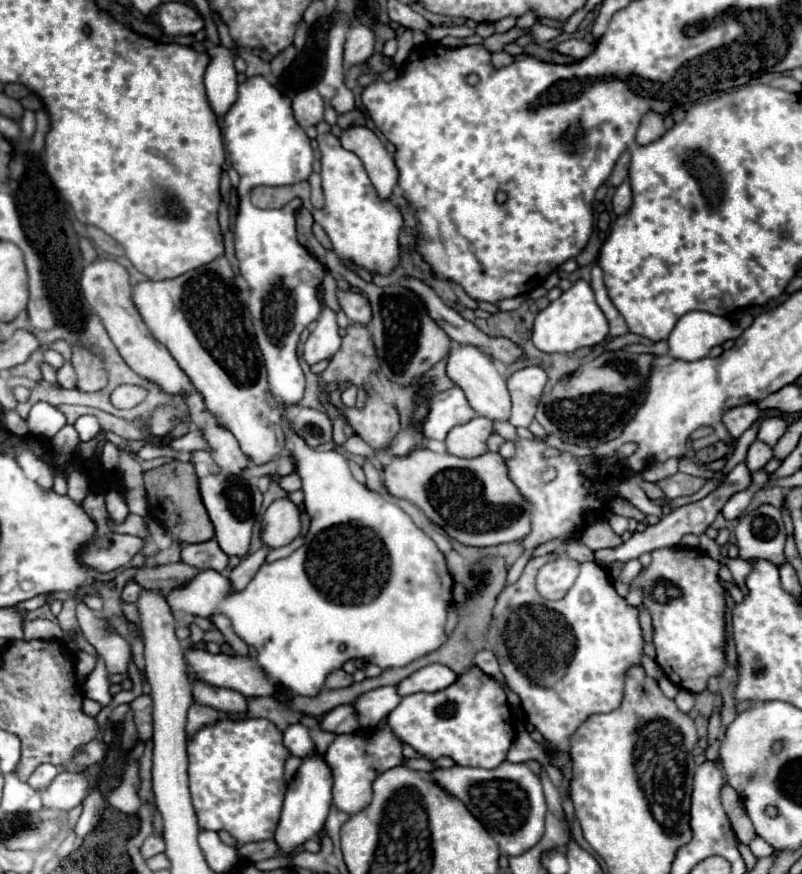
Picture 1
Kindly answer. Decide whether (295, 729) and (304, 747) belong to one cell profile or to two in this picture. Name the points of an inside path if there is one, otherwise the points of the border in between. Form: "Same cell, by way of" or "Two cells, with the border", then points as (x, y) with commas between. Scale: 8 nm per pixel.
Same cell, by way of (300, 738)

